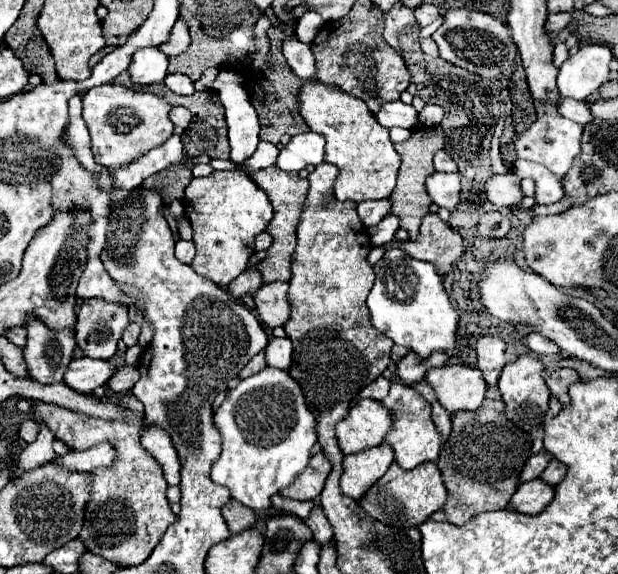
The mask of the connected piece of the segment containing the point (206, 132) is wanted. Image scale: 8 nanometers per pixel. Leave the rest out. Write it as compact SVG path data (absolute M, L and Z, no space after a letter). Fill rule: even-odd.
M164 82L160 84L152 84L152 86L140 86L142 92L154 92L162 98L166 98L172 106L184 106L192 112L192 124L188 126L188 130L182 134L182 142L184 148L190 156L198 156L198 154L208 154L210 158L222 158L228 160L230 158L230 144L226 138L226 118L224 118L224 106L218 98L218 94L214 94L214 90L204 90L204 92L194 92L190 96L178 96L174 94Z

